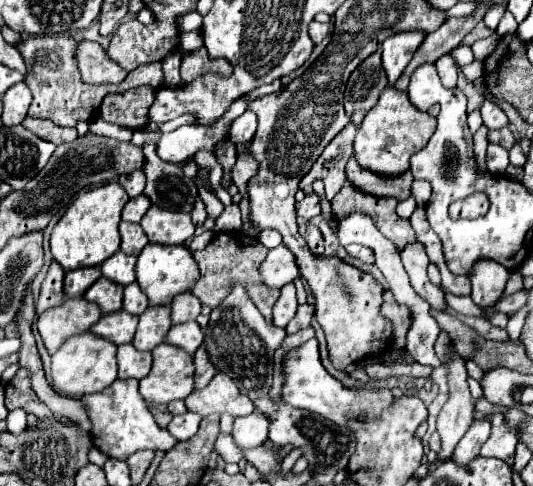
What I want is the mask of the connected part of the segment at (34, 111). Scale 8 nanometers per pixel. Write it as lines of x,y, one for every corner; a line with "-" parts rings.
64,35
28,37
26,41
16,43
16,49
22,53
26,67
28,67
28,75
26,75
24,83
30,87
30,91
34,95
28,115
40,117
40,119
50,119
60,127
76,127
78,121
92,121
98,115
98,107
108,93
120,93
120,91
128,91
132,87
142,87
142,85
160,89
164,85
164,73
162,73
160,63
148,63
144,67
138,67
136,71
128,73
126,81
122,81
118,85
86,85
80,79
80,71
78,71
78,63
76,63
76,41
72,37
64,37

